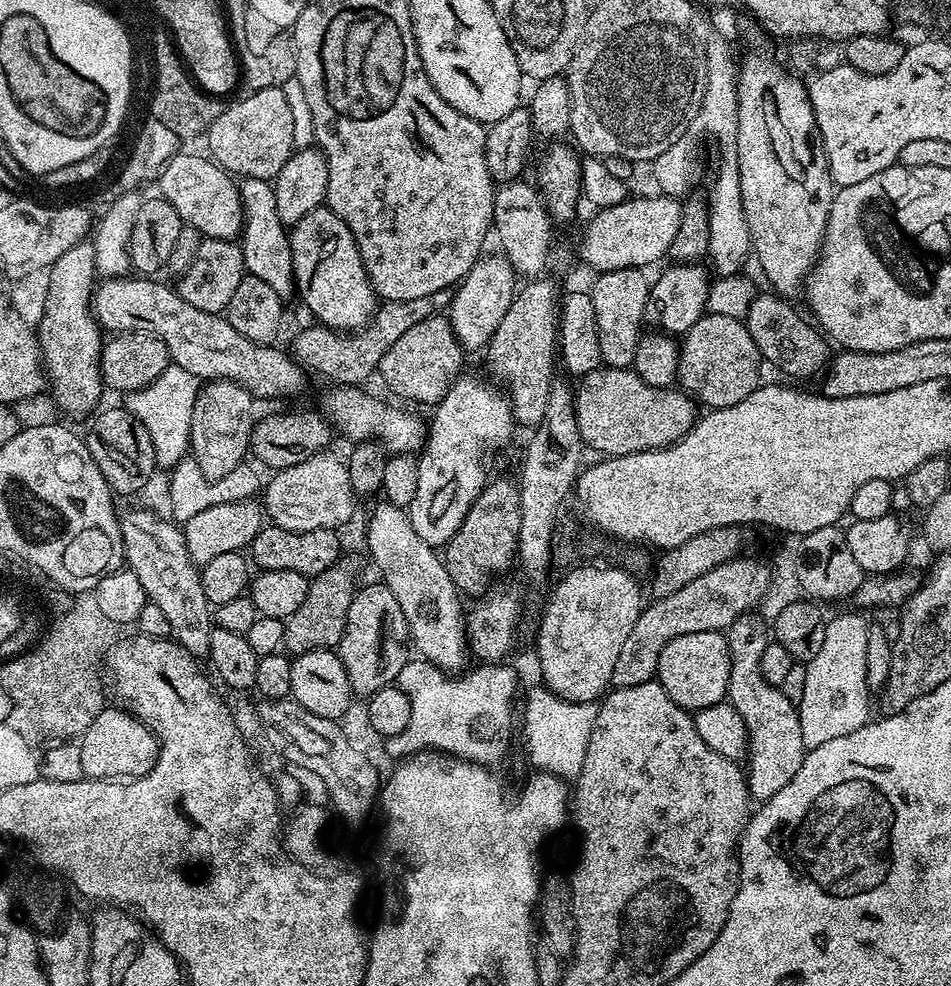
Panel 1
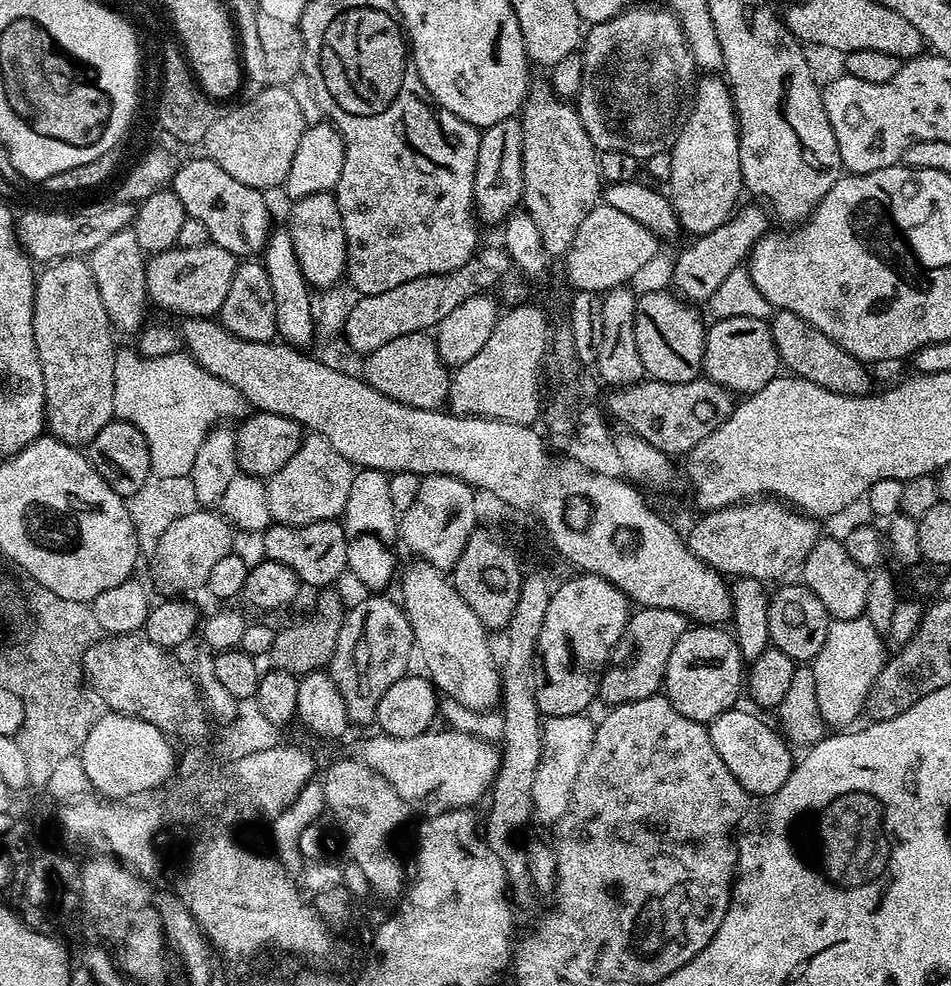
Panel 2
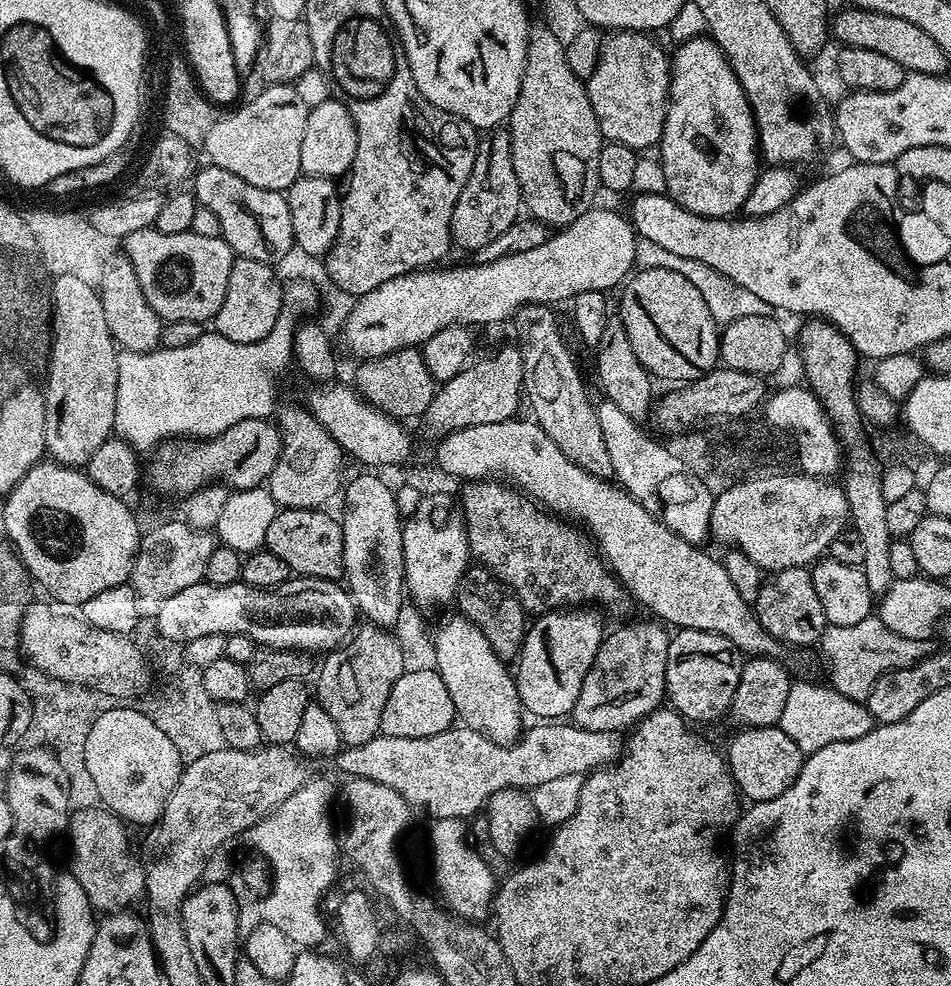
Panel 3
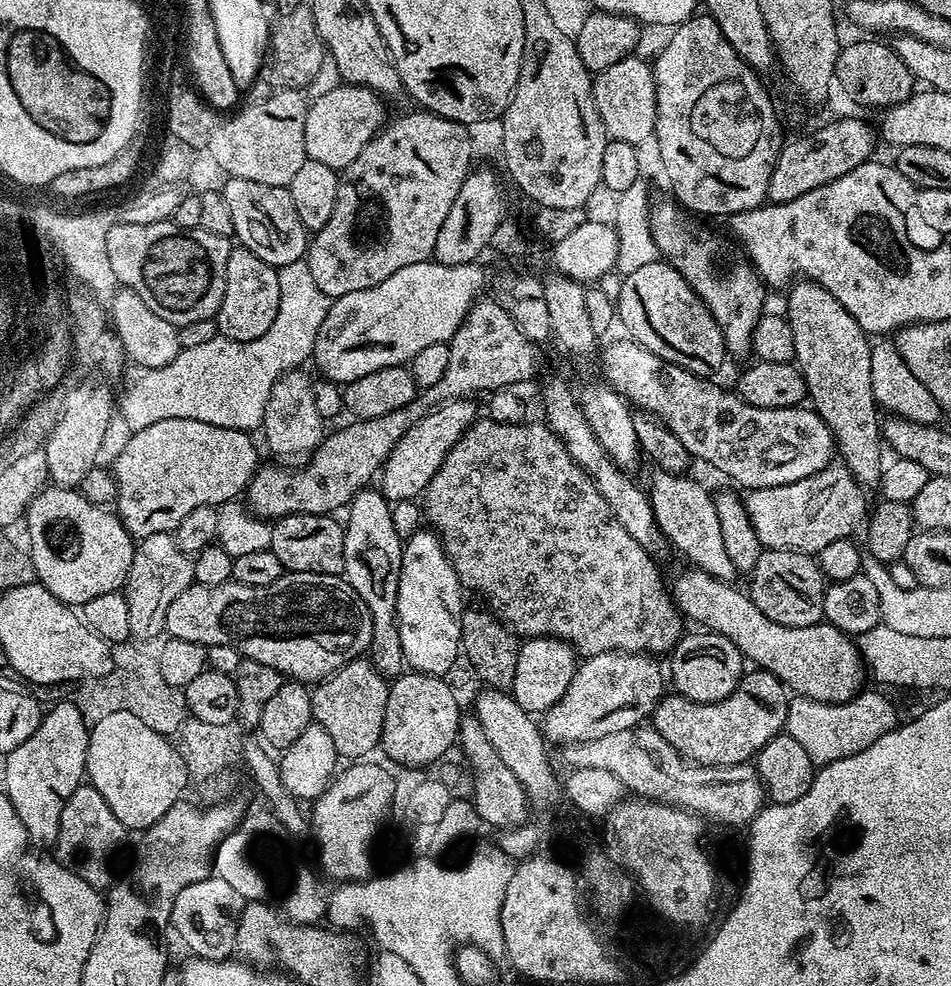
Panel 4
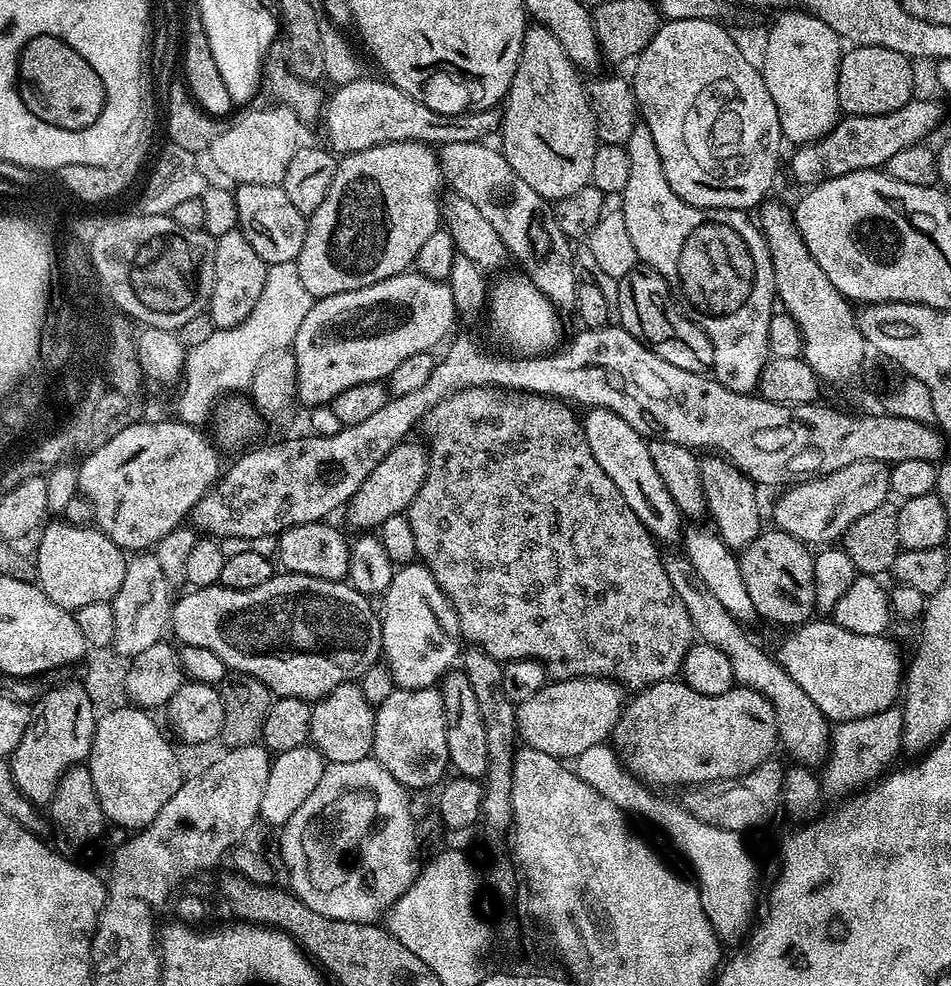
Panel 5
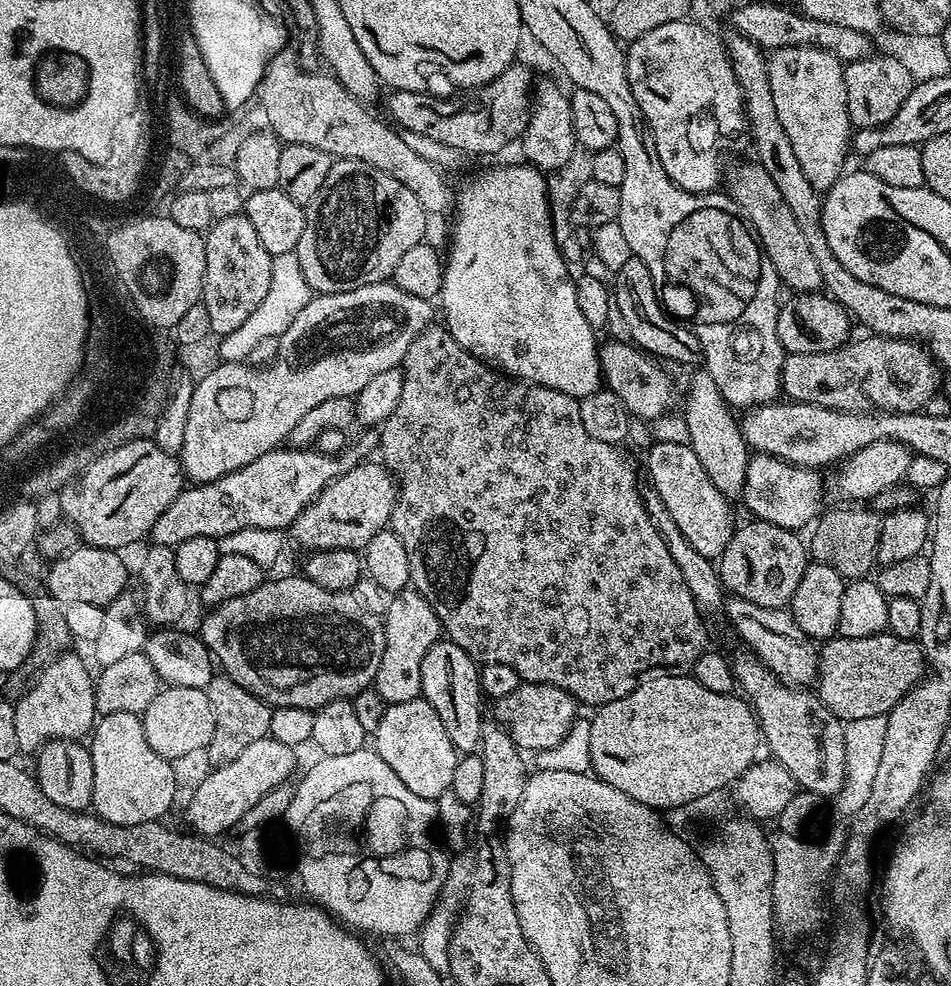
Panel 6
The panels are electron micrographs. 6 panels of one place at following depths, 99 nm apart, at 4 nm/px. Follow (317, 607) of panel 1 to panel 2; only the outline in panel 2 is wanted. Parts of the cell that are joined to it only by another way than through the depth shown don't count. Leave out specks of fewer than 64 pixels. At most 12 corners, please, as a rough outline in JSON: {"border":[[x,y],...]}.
{"border":[[315,593],[312,612],[277,631],[271,667],[297,678],[327,669],[346,604]]}

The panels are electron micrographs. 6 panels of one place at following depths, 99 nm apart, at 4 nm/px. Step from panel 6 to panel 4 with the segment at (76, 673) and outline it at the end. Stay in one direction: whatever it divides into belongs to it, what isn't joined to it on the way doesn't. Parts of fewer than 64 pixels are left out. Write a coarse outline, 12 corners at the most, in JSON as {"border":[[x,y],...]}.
{"border":[[60,702],[5,755],[2,788],[33,843],[55,843],[87,771],[81,707]]}

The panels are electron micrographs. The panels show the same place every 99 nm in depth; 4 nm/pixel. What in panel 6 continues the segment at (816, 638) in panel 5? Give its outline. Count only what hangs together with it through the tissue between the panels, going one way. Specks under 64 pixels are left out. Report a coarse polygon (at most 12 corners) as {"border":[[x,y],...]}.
{"border":[[915,639],[823,641],[818,695],[843,722],[887,716],[926,675]]}

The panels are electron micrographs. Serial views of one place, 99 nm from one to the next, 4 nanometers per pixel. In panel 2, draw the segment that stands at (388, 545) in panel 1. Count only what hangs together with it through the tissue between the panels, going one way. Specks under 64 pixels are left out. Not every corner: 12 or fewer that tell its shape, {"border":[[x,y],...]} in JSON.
{"border":[[441,569],[399,577],[423,671],[475,711],[501,703],[489,629]]}

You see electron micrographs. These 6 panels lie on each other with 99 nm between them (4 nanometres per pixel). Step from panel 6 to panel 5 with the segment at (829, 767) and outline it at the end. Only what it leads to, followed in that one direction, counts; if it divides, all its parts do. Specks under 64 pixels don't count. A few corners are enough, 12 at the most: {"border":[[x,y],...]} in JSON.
{"border":[[674,550],[663,566],[695,635],[775,712],[795,761],[821,759],[830,724]]}

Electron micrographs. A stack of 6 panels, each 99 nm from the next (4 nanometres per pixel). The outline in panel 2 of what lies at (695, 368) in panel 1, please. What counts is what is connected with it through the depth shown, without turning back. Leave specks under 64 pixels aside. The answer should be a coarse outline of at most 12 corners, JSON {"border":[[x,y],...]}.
{"border":[[713,319],[703,375],[733,394],[781,371],[768,320]]}

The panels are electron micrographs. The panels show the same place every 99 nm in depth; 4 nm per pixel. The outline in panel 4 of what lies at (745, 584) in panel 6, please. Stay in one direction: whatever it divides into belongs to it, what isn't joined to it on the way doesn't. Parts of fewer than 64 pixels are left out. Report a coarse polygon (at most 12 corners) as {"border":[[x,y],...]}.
{"border":[[761,551],[746,587],[770,622],[824,620],[826,577],[809,553]]}

